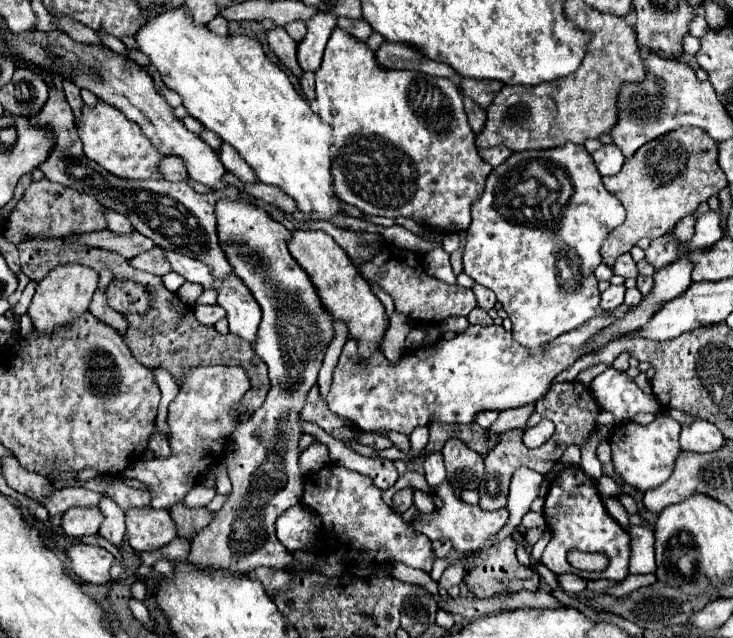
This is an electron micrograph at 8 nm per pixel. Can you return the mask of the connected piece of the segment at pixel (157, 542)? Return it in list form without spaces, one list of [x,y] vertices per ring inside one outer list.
[[[147,506],[131,508],[131,512],[127,512],[127,540],[133,550],[159,550],[175,536],[177,530],[169,510],[153,510]]]

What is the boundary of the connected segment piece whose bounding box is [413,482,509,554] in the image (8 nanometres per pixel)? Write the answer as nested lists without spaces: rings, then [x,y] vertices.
[[[443,482],[441,486],[435,488],[435,494],[443,498],[443,506],[437,508],[433,514],[427,514],[427,516],[421,516],[417,514],[417,522],[413,524],[413,528],[421,534],[425,534],[429,540],[441,540],[441,538],[449,538],[453,542],[453,548],[457,552],[471,552],[475,550],[483,540],[487,540],[491,534],[499,532],[505,524],[507,524],[507,518],[509,518],[509,512],[507,508],[501,508],[501,510],[495,510],[495,512],[483,512],[479,506],[469,506],[469,504],[463,504],[451,490],[449,482]]]

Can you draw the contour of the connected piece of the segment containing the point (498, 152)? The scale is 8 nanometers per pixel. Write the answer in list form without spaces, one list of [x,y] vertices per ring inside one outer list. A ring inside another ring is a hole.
[[[491,146],[491,148],[483,148],[479,154],[485,162],[489,162],[493,168],[497,168],[499,164],[503,164],[511,156],[511,150],[503,148],[503,146]]]

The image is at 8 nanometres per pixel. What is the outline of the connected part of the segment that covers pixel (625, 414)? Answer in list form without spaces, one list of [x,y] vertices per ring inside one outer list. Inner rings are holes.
[[[615,368],[605,370],[591,382],[591,392],[601,410],[613,414],[615,424],[631,422],[639,412],[659,412],[661,406],[655,396],[645,394],[625,372]]]

